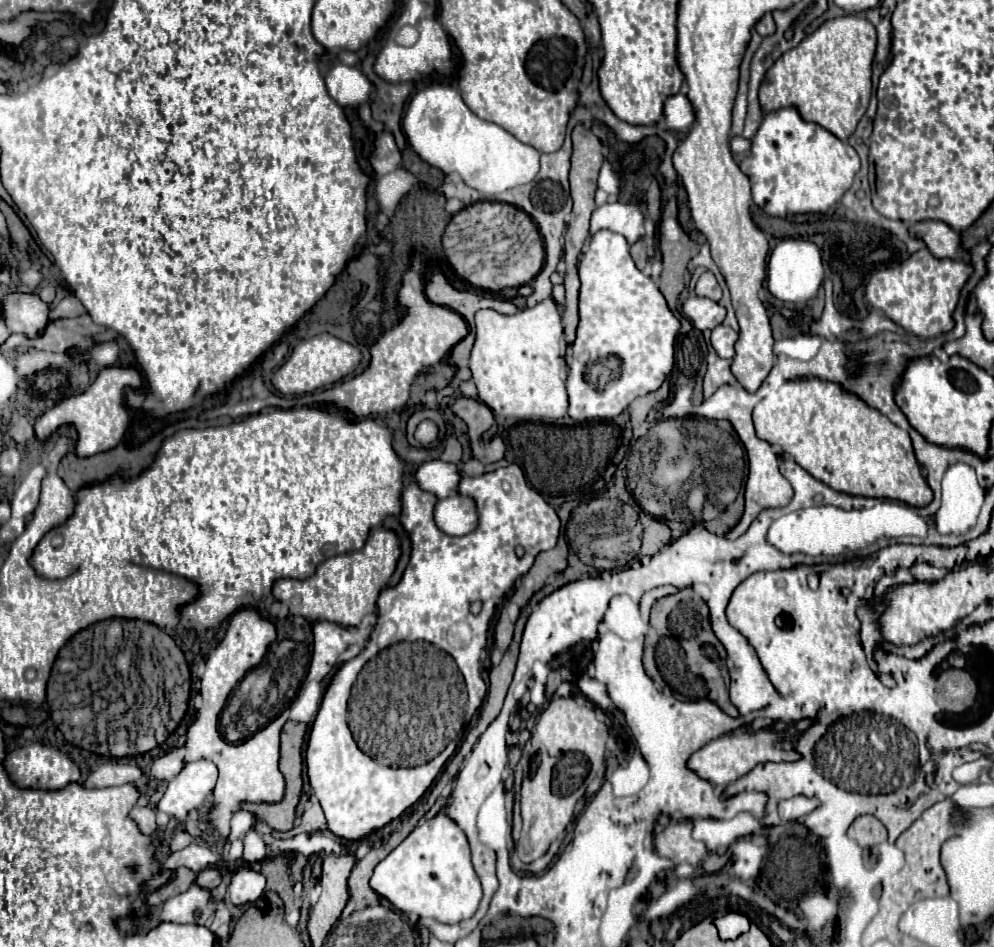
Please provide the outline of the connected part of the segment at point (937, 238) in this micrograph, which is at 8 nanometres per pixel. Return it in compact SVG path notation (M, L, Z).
M922 220L916 222L908 228L912 238L924 240L926 248L932 252L936 258L954 258L962 252L960 246L960 234L954 232L948 224L936 222L936 220Z

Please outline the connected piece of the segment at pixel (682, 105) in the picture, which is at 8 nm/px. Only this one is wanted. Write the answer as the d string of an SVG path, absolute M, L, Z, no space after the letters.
M684 94L670 96L664 102L664 120L674 132L684 132L692 126L692 104L688 104L688 98Z

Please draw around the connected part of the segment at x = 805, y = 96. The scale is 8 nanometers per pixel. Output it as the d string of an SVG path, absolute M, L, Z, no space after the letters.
M846 14L826 20L766 72L760 86L760 104L766 112L798 106L804 120L824 126L840 140L848 140L870 102L874 54L876 28L866 16Z

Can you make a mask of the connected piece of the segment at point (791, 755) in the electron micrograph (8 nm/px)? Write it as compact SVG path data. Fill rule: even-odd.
M802 720L796 726L788 728L782 734L776 734L772 730L758 730L758 732L748 732L748 730L736 730L730 732L726 736L720 736L712 742L708 742L704 748L696 750L690 758L688 758L688 768L692 768L692 772L696 772L702 780L708 780L714 786L728 786L734 780L738 780L740 776L748 774L754 766L762 764L762 762L784 762L784 760L798 760L800 756L790 748L790 746L778 746L778 742L782 740L790 740L794 734L804 732L806 728L810 728L814 722L812 720Z

